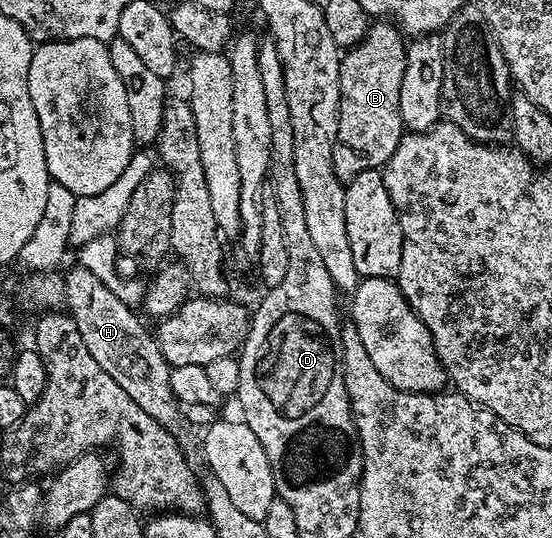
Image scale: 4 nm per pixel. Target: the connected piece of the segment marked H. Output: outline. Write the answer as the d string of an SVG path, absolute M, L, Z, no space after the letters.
M79 265L73 267L63 276L64 303L82 337L82 345L90 349L90 357L94 357L94 361L98 361L98 365L102 365L102 369L106 369L106 373L110 373L110 377L114 377L114 381L118 381L118 385L122 385L122 389L126 389L126 393L130 393L130 397L134 397L134 402L146 409L146 413L150 413L154 421L169 429L181 426L179 405L170 389L172 367L169 364L169 356L160 348L157 336L151 330L148 332L143 321L136 315L138 313L126 305L104 282L98 280L94 273Z

